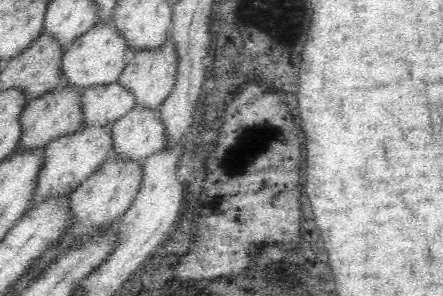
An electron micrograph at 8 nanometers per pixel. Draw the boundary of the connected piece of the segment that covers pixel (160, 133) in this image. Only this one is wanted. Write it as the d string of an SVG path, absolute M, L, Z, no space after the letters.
M134 107L126 116L115 120L110 126L114 157L126 161L144 162L160 149L164 149L164 125L158 112Z

